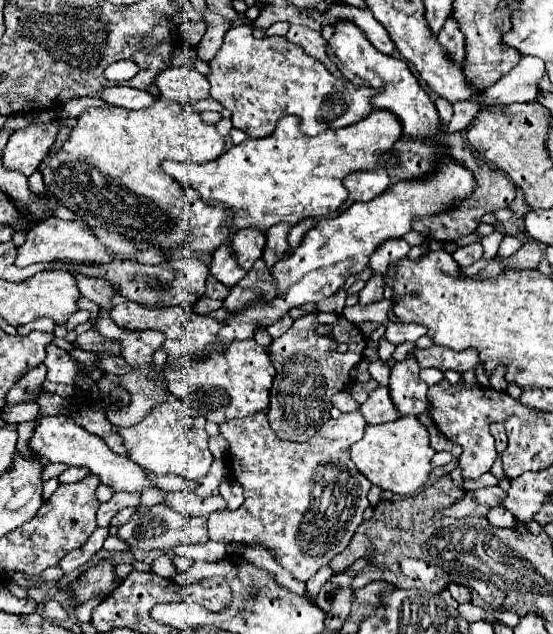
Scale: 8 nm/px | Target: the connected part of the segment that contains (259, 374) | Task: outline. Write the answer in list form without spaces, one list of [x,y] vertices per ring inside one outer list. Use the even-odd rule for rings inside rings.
[[[244,340],[244,342],[232,342],[226,350],[226,354],[212,354],[206,356],[202,362],[196,362],[192,366],[186,368],[164,368],[166,380],[168,380],[168,390],[174,398],[184,400],[188,406],[192,406],[194,410],[198,410],[208,422],[216,422],[222,424],[226,420],[232,418],[242,418],[254,412],[264,412],[268,408],[268,400],[270,400],[270,386],[272,386],[272,378],[276,374],[268,350],[260,344],[256,344],[254,340]]]

